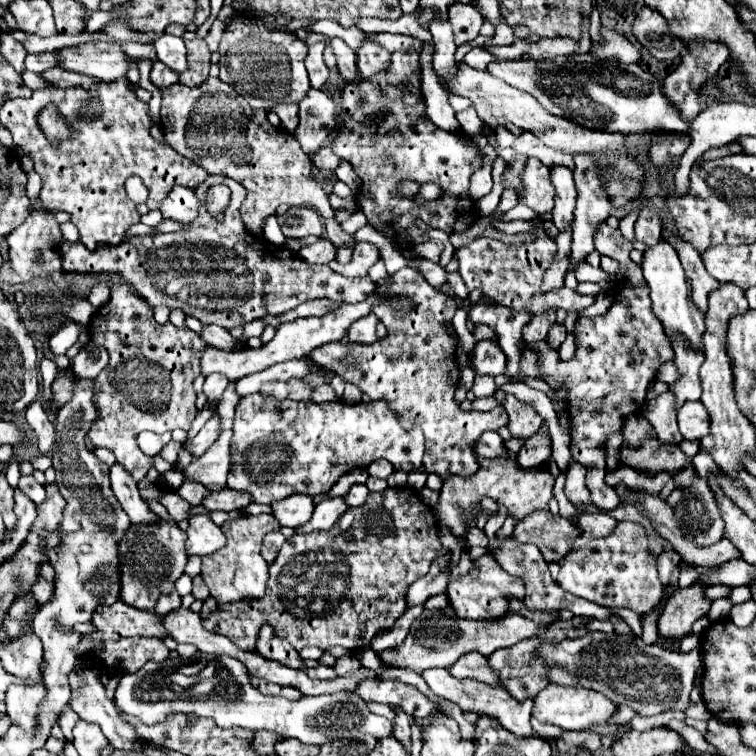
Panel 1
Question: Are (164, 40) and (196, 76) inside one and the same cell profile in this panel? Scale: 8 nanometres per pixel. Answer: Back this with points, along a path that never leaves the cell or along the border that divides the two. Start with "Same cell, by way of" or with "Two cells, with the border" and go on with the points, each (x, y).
Two cells, with the border (179, 75), (185, 73), (186, 68), (188, 68), (186, 58), (186, 45), (184, 44), (184, 40)

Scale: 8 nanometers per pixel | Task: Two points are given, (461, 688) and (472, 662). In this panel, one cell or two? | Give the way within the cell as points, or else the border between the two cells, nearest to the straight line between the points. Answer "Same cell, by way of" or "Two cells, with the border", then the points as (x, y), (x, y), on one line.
Two cells, with the border (449, 670), (449, 673), (451, 673), (451, 675), (457, 676), (458, 678), (476, 679), (477, 681), (489, 684), (490, 686), (499, 685)

